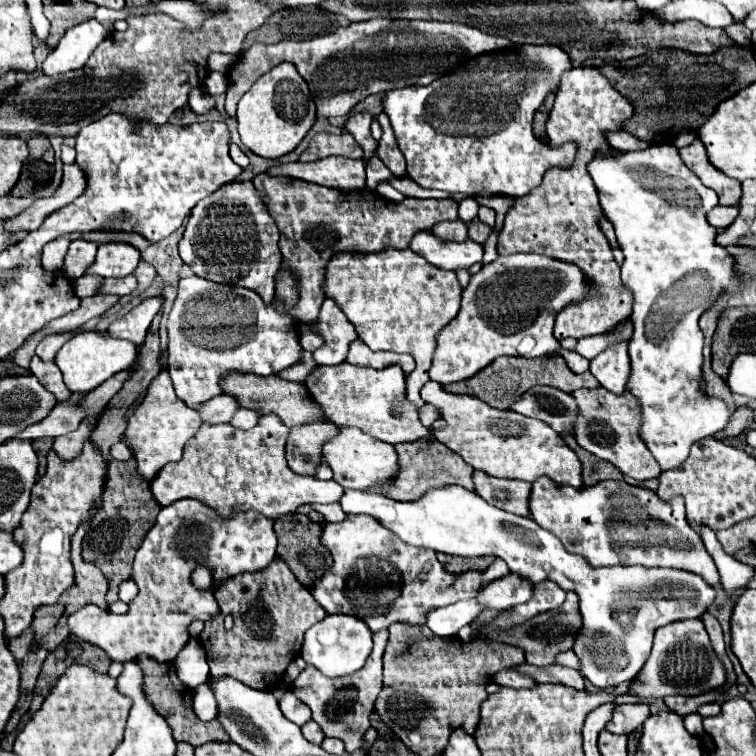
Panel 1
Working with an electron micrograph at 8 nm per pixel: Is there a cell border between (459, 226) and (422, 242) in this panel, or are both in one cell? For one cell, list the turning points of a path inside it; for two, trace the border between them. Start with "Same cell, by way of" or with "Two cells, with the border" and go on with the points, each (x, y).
Two cells, with the border (431, 230), (431, 233), (435, 235), (435, 237), (438, 237), (439, 239), (445, 241), (461, 242), (466, 241), (468, 238)

